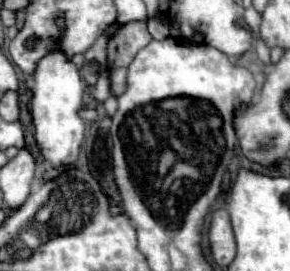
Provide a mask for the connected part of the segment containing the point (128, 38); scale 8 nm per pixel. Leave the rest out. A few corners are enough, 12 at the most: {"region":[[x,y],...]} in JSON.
{"region":[[128,22],[108,40],[112,96],[126,90],[126,72],[152,36],[146,22]]}

